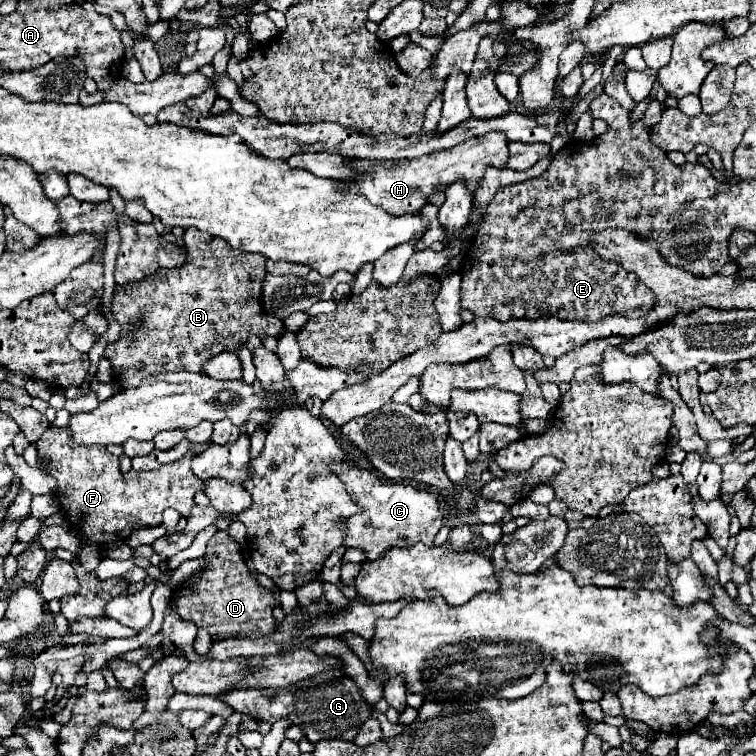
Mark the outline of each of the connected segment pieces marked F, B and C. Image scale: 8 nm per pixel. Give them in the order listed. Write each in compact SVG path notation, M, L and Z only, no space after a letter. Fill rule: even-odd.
M50 426L37 441L37 447L41 457L51 457L45 471L57 479L57 499L69 519L69 525L73 525L77 535L89 543L109 545L117 539L127 539L135 529L157 527L161 525L161 515L167 507L173 507L187 517L195 505L193 495L205 489L205 483L191 471L195 453L187 453L183 459L163 465L157 471L123 473L119 469L119 459L103 445L71 449L67 427Z
M197 229L185 231L183 241L187 247L185 265L173 269L157 269L157 273L145 277L141 283L115 287L113 315L123 325L123 331L121 339L107 347L105 357L111 361L115 369L115 383L121 389L137 387L149 375L157 375L163 371L201 371L201 363L205 363L205 359L221 351L235 353L251 333L267 333L279 339L285 331L281 320L279 322L275 317L261 311L261 281L265 277L265 257L241 253L239 249L229 249L229 245L225 245L225 241L221 241L219 237L209 237L209 233L201 233ZM133 323L139 325L139 329L129 333Z
M329 463L329 471L343 481L349 495L357 495L357 505L363 507L359 515L353 515L345 521L343 547L361 549L365 551L367 561L375 561L391 547L409 547L409 543L433 546L433 539L443 525L439 501L433 493L381 479L379 475L373 475L373 471L361 469L353 463Z

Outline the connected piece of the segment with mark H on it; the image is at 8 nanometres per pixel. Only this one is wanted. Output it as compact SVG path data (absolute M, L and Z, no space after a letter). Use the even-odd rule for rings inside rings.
M489 131L483 137L469 139L451 149L439 149L439 151L433 151L433 153L417 157L417 159L397 161L391 167L377 165L371 173L361 173L355 179L357 193L361 193L369 201L373 201L373 205L383 207L387 213L393 213L393 215L415 213L429 203L429 197L433 193L445 191L447 185L451 185L453 181L463 179L469 185L469 191L475 193L487 167L503 169L507 165L507 159L509 159L507 145L509 145L509 141L503 133Z

